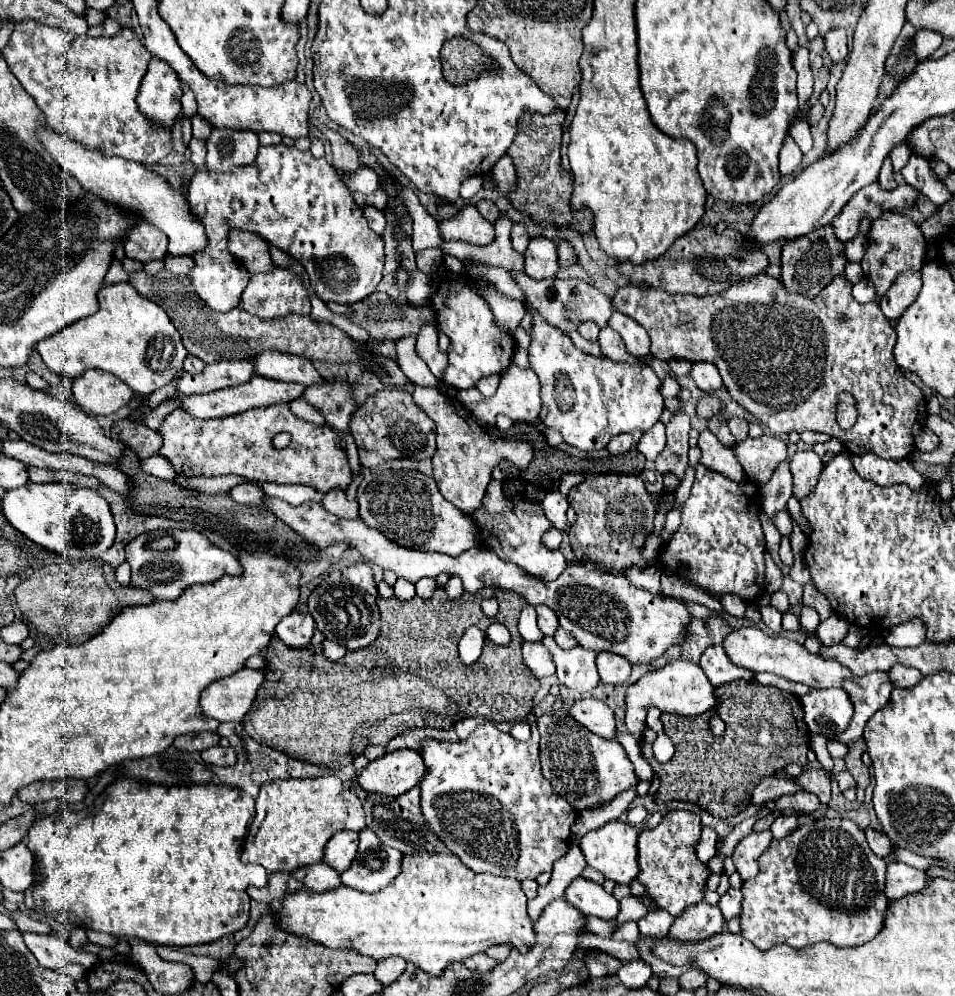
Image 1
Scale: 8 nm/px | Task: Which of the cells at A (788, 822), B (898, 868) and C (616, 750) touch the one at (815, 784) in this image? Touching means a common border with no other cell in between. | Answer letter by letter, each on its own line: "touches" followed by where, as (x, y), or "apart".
A: apart
B: apart
C: apart

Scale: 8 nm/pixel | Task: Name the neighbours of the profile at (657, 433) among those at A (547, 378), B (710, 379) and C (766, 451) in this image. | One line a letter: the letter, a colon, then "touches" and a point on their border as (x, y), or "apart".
A: touches (651, 427)
B: apart
C: apart

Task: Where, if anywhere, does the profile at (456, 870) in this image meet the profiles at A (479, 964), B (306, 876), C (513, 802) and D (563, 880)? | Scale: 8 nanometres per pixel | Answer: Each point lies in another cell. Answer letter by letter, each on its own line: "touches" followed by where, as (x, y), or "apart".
A: touches (473, 955)
B: touches (322, 890)
C: touches (482, 873)
D: touches (527, 912)

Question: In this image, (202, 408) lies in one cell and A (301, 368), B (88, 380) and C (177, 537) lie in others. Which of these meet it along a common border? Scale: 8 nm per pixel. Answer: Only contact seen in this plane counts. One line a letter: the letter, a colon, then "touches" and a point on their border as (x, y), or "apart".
A: touches (280, 380)
B: apart
C: apart

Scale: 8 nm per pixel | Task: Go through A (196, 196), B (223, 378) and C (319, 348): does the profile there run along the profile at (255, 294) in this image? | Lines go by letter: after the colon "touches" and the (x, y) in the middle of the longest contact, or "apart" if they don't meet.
A: touches (243, 290)
B: apart
C: touches (273, 317)

